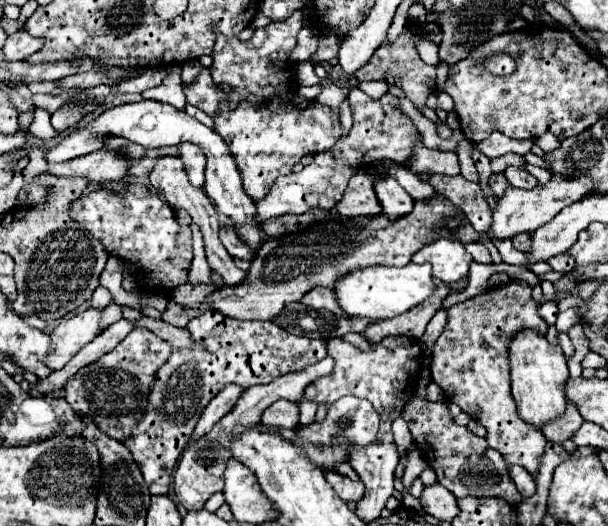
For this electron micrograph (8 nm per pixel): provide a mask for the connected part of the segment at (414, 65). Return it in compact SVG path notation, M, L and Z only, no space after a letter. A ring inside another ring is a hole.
M405 26L405 30L397 36L395 42L385 42L383 48L379 48L379 52L375 52L375 56L371 58L371 64L367 64L367 68L361 68L355 76L357 80L387 80L387 76L391 74L395 80L401 82L401 90L405 92L405 96L421 110L421 106L425 106L425 100L429 98L429 92L435 92L435 70L437 66L427 66L419 54L417 54L417 42L423 38L421 30L417 26Z

